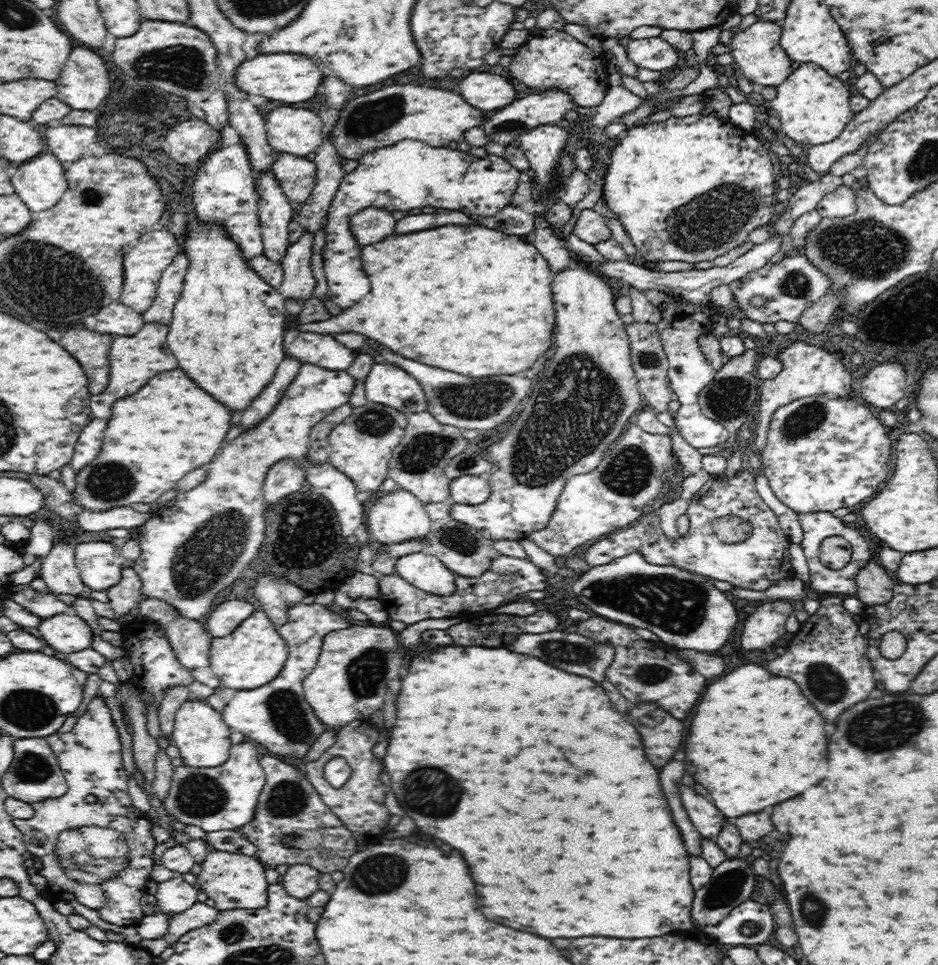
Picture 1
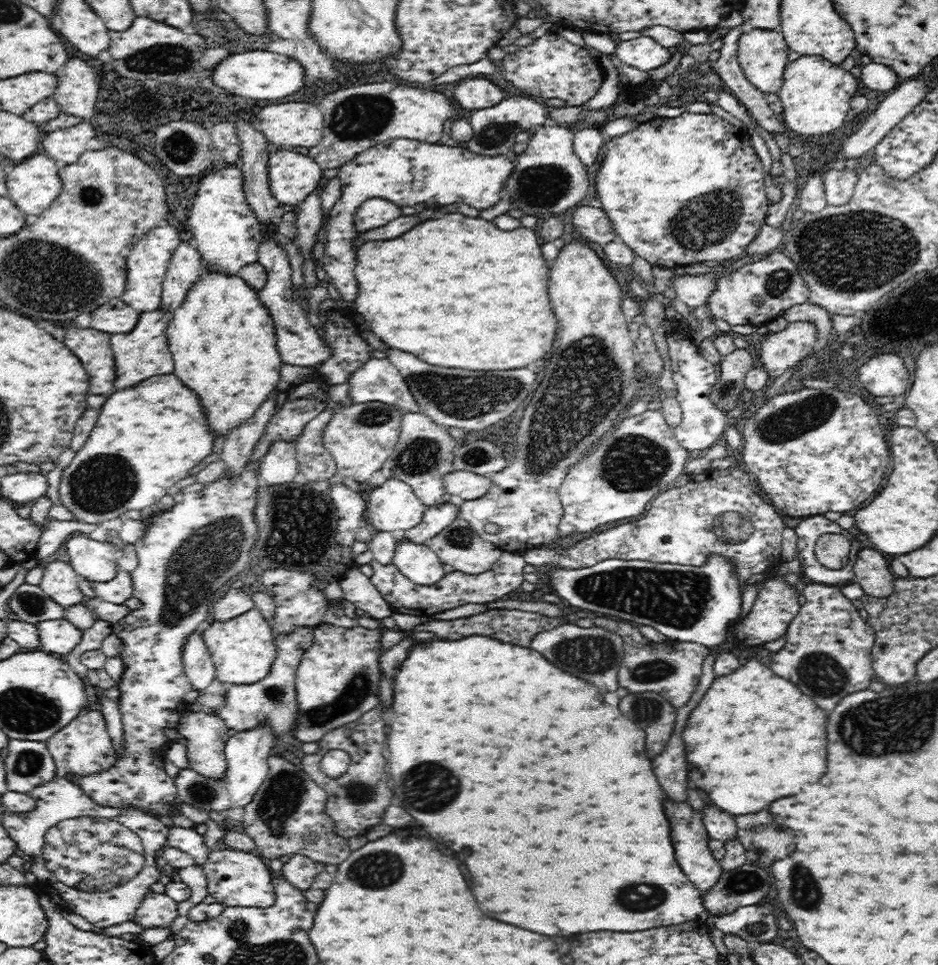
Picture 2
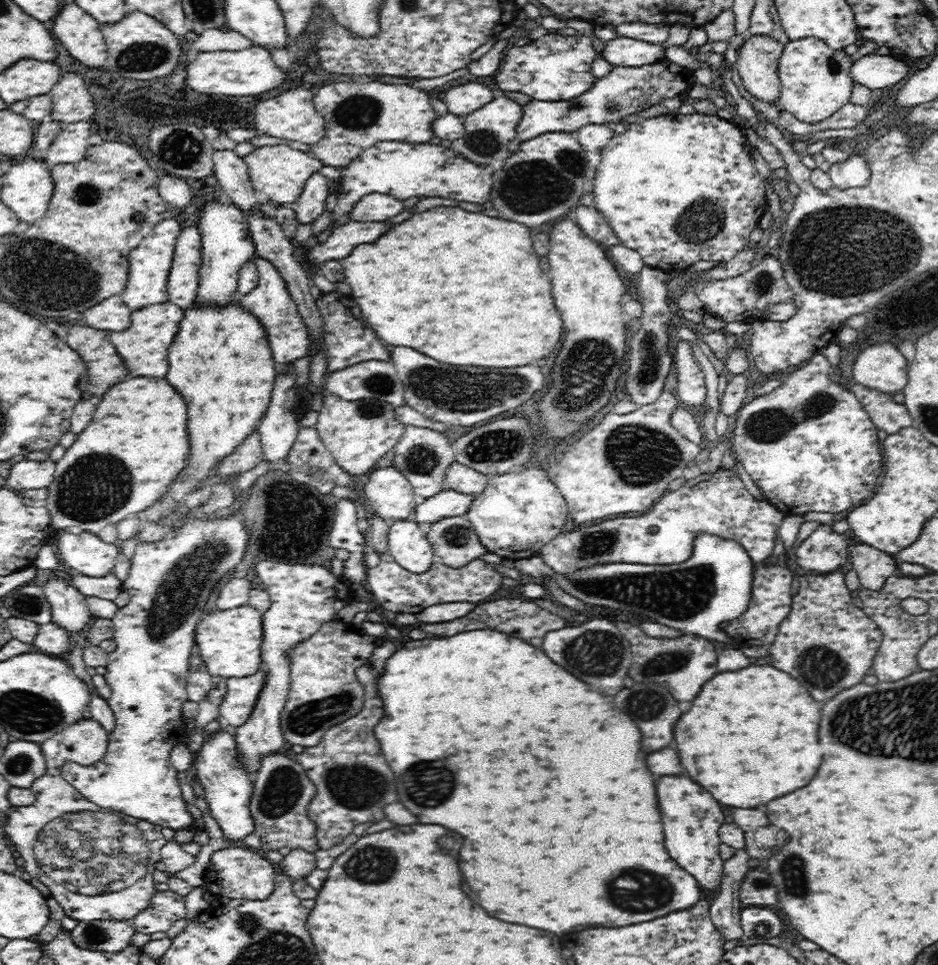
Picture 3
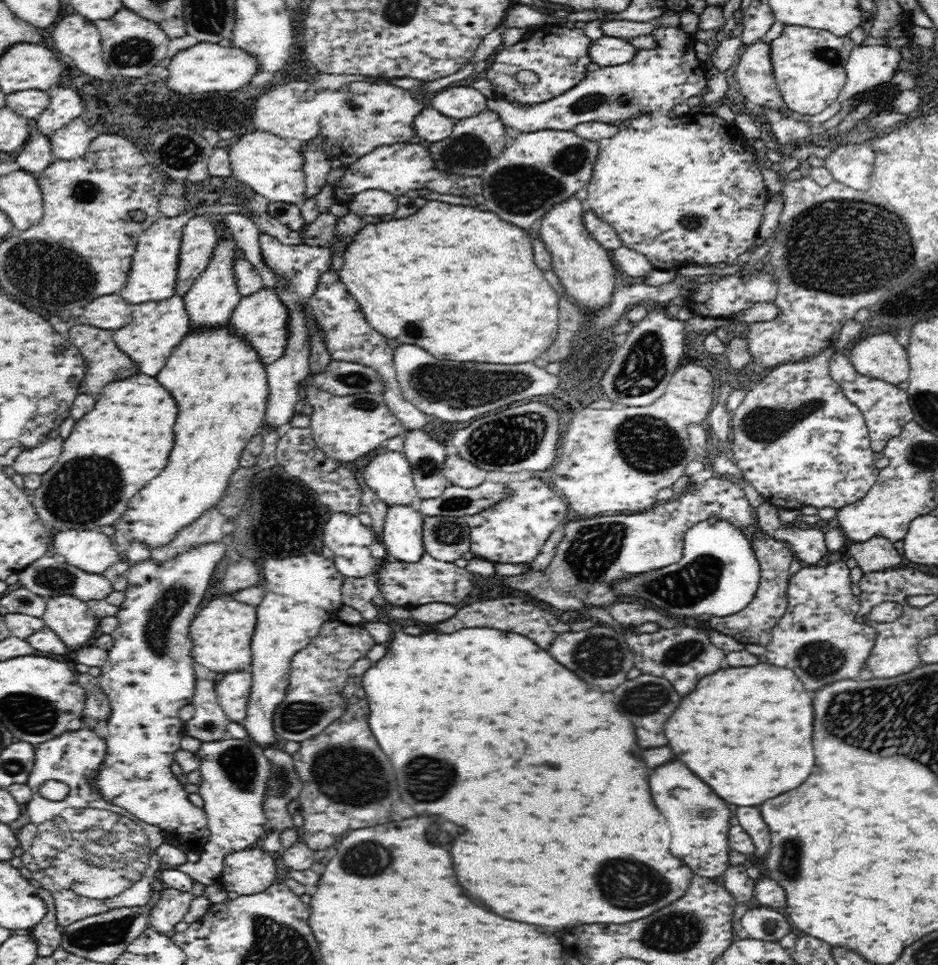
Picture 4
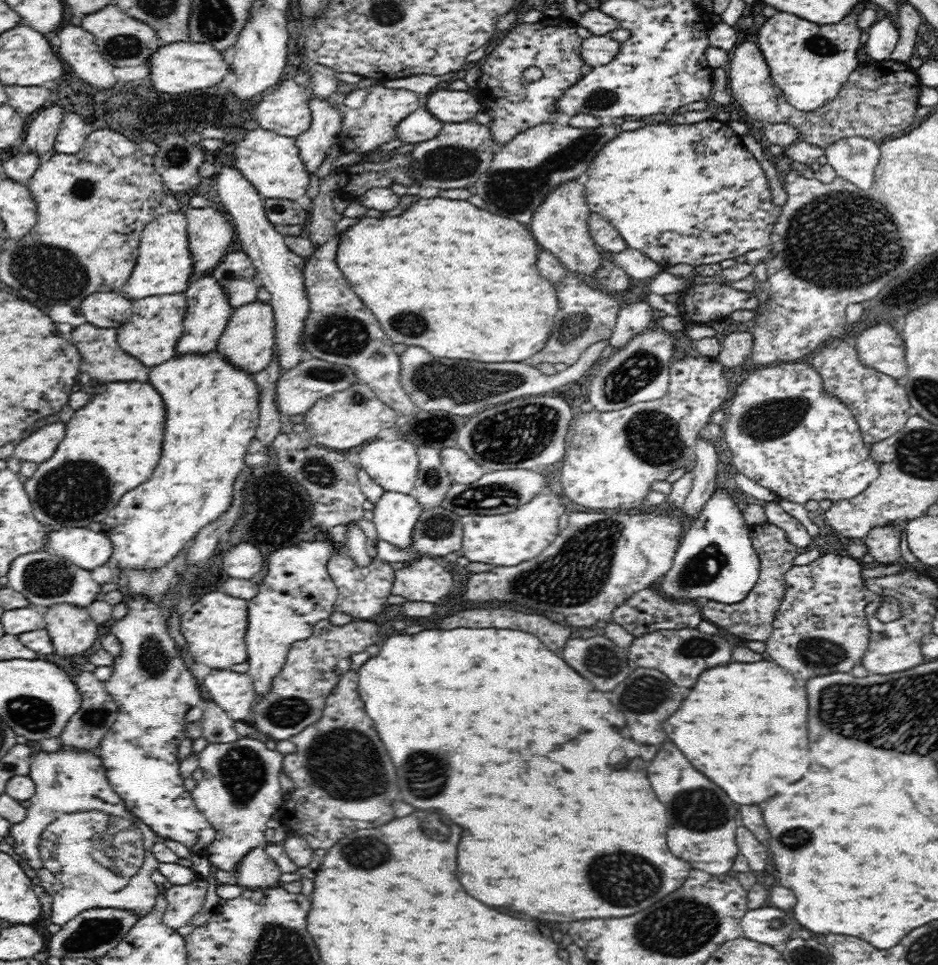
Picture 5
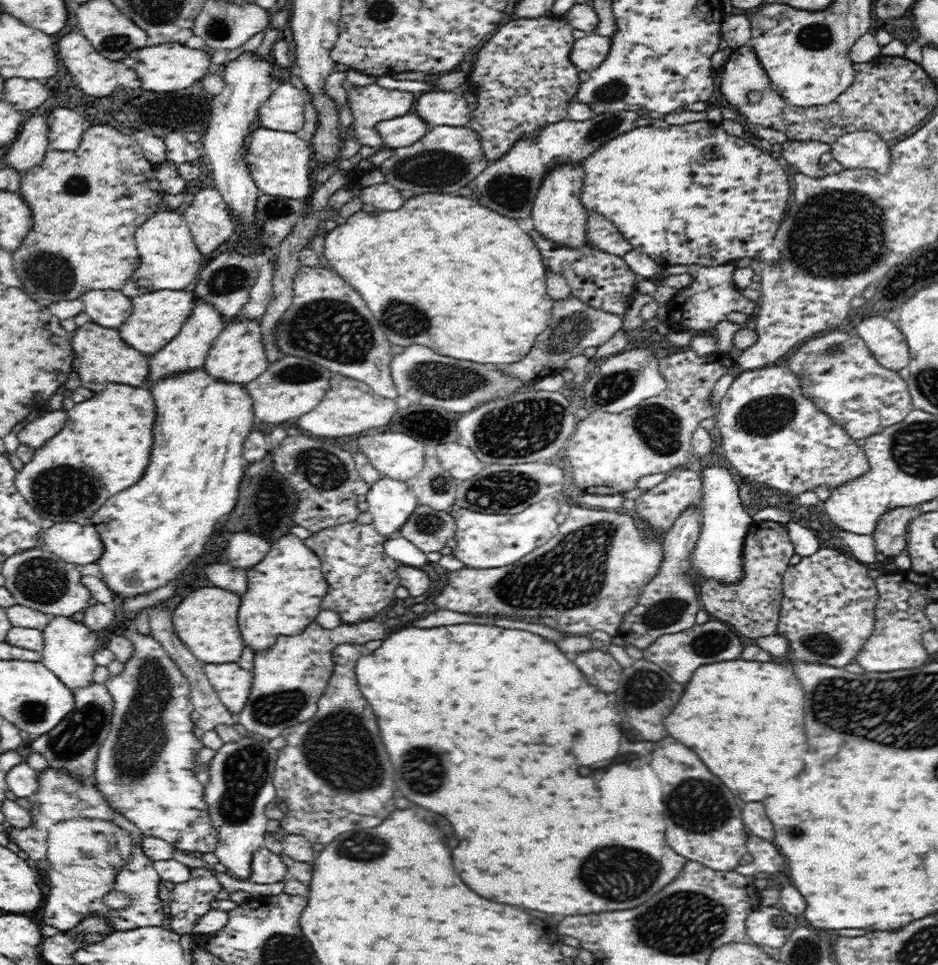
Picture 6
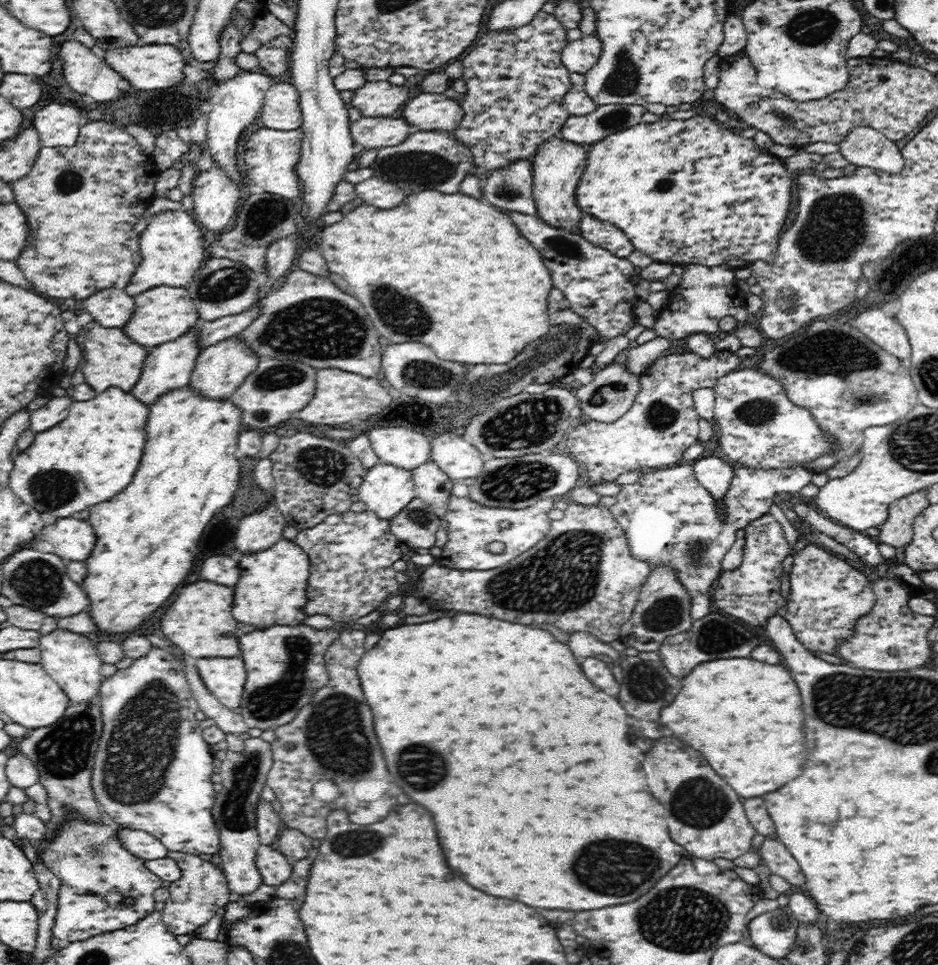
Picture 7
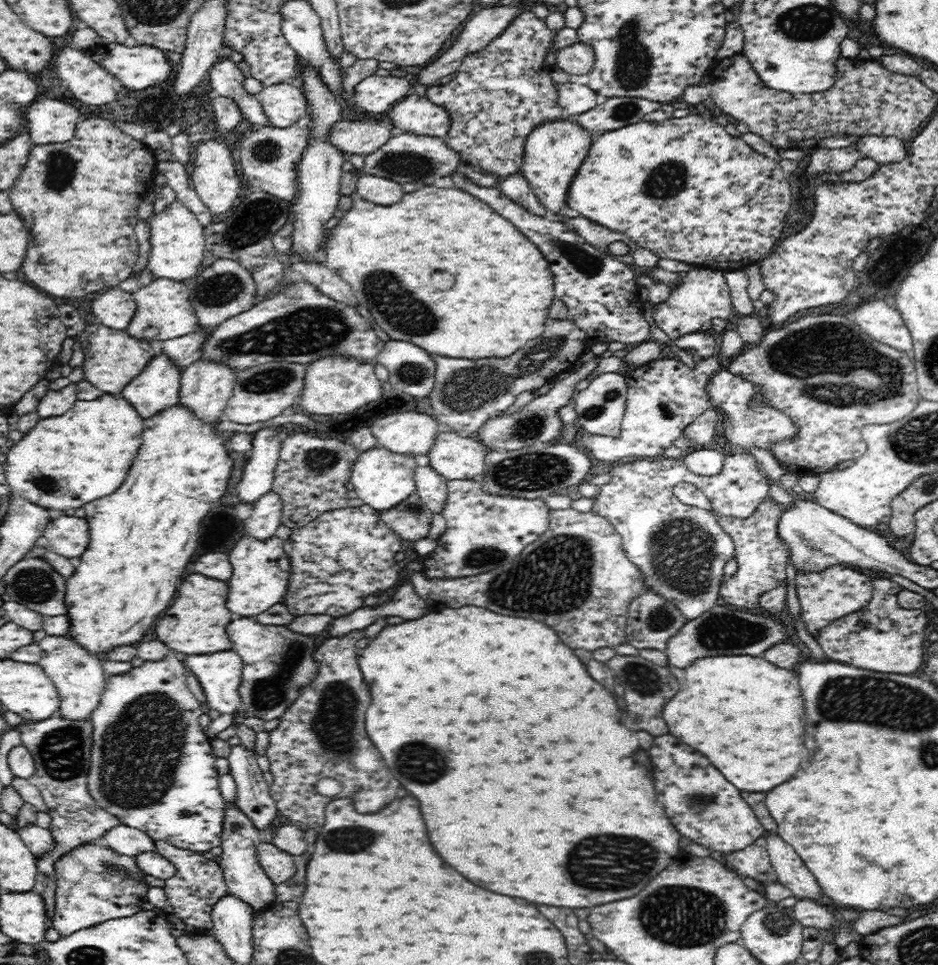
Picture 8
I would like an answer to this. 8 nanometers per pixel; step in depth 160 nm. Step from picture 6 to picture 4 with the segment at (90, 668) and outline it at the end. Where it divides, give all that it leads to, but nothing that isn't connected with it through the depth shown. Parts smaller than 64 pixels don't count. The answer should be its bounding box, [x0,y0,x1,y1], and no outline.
[44,594,99,648]

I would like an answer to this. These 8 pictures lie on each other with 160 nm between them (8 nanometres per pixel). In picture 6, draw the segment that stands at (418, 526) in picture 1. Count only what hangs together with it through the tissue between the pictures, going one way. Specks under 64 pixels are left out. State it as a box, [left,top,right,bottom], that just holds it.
[358,432,425,482]

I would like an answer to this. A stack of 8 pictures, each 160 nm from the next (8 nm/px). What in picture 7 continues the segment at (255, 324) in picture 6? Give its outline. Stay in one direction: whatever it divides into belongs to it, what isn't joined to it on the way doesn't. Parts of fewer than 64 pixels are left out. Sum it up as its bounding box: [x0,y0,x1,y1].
[190,336,261,398]

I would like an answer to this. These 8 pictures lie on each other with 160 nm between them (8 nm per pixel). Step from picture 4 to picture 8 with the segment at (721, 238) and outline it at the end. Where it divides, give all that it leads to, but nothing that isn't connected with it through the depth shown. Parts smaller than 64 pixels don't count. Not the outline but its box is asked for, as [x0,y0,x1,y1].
[568,115,795,266]

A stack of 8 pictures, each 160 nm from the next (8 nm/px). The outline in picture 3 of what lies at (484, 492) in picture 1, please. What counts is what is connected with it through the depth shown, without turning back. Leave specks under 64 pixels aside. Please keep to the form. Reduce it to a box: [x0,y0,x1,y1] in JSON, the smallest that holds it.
[445,462,489,496]

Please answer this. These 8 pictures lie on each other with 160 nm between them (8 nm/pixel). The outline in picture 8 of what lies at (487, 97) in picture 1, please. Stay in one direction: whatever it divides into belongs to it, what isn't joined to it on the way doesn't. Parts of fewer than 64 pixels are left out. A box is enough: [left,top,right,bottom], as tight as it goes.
[389,94,450,137]

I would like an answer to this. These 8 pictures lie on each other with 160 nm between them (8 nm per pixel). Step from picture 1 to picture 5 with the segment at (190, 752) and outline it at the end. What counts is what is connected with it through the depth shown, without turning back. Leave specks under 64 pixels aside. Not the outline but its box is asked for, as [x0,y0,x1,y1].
[191,736,285,871]

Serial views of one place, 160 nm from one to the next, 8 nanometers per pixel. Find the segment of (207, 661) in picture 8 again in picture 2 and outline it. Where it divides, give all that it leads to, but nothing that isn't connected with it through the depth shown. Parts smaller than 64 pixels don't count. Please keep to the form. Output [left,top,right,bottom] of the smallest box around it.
[216,621,316,739]

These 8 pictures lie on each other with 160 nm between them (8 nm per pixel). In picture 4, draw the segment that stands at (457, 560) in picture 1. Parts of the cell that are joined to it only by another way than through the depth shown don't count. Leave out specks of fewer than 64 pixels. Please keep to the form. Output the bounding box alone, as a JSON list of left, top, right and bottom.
[423,517,470,563]

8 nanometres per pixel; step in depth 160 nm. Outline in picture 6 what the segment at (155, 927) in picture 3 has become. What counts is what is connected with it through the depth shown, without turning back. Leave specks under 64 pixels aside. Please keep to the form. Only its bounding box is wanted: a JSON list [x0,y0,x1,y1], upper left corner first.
[168,868,222,934]

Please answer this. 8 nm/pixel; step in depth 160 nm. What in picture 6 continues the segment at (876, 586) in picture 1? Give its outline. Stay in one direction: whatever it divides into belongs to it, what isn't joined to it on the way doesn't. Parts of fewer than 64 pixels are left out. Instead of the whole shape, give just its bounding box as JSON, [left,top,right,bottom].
[872,507,919,557]

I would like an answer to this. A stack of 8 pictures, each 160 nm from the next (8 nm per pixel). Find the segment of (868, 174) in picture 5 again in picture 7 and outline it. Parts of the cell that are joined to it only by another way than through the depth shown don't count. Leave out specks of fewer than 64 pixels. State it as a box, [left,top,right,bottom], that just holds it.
[838,127,905,176]

